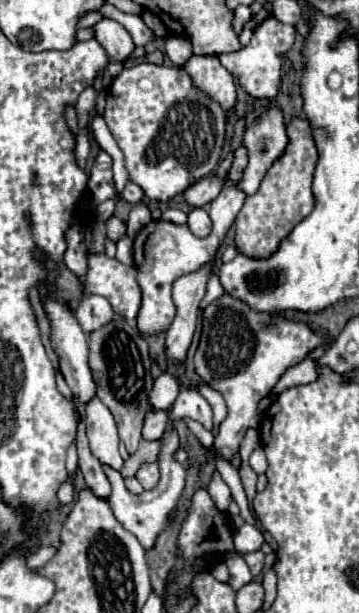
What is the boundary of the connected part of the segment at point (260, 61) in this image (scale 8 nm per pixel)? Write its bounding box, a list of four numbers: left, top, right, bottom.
[220,16,296,100]

